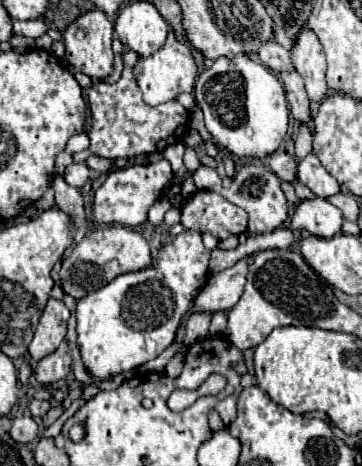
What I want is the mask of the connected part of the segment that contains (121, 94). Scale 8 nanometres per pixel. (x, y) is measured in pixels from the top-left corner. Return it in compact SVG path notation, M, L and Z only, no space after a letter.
M133 50L123 52L125 68L115 84L97 82L87 90L87 100L93 116L93 128L89 132L89 150L101 158L133 158L149 152L163 152L167 146L181 142L187 130L187 110L179 102L165 102L149 106L143 102L133 76L133 64L137 62Z

